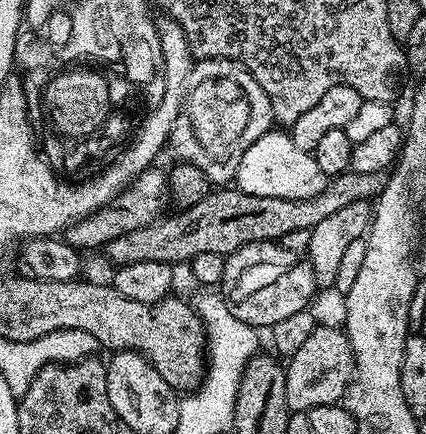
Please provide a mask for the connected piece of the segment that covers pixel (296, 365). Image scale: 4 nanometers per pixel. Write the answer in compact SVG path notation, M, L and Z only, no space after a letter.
M318 324L315 331L311 331L310 337L295 351L293 357L288 358L285 365L285 382L287 383L287 407L293 413L302 413L311 407L327 407L336 405L344 398L349 384L353 381L353 352L351 343L347 339L344 328L333 325Z

